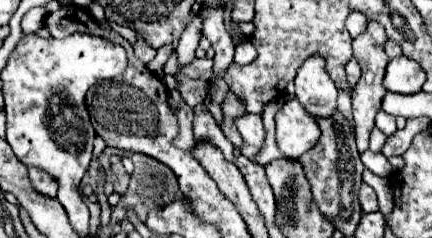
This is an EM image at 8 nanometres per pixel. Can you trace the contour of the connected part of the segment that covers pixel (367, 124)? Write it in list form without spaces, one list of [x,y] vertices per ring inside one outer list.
[[[367,22],[365,32],[359,34],[357,38],[353,38],[353,56],[359,60],[361,72],[363,72],[355,86],[355,94],[353,94],[353,118],[355,118],[355,136],[357,136],[359,152],[363,152],[369,146],[369,132],[375,126],[375,114],[381,108],[381,96],[385,96],[385,92],[387,92],[383,88],[385,66],[389,62],[389,56],[383,50],[385,42],[387,42],[387,34],[379,22]]]

